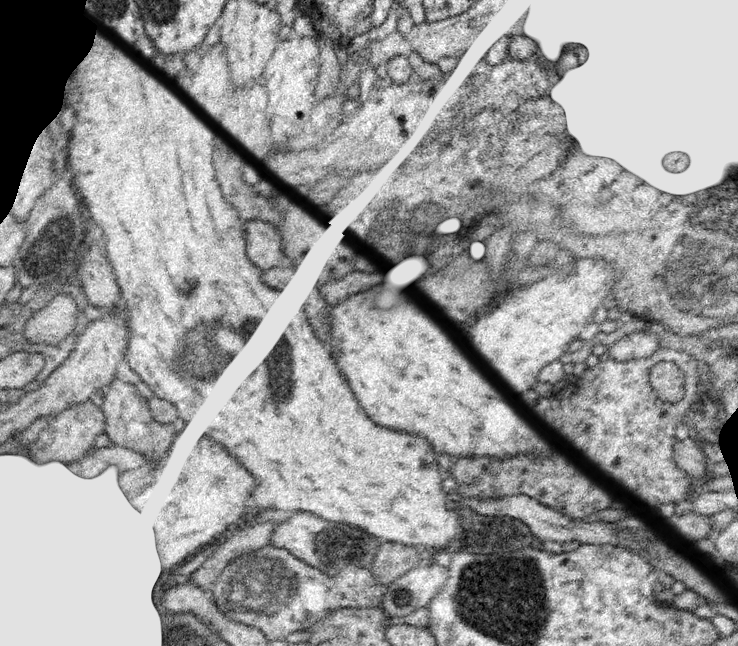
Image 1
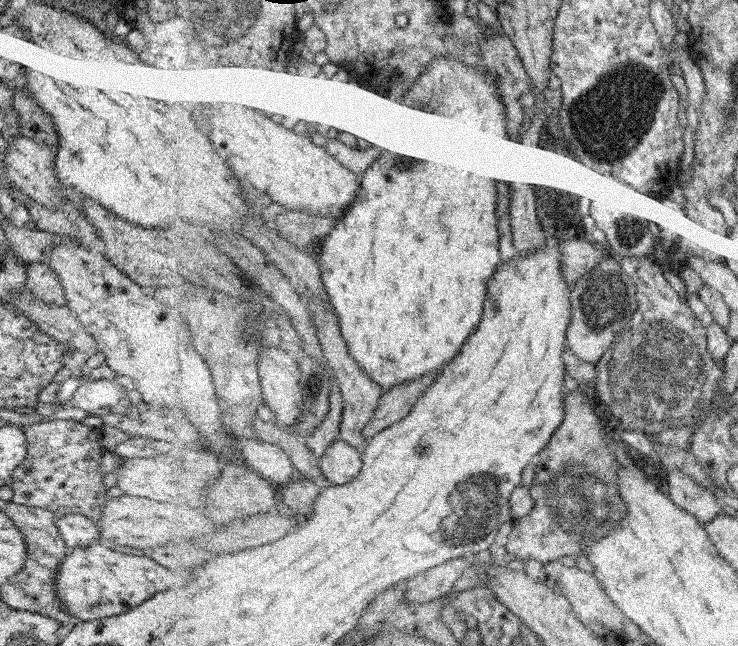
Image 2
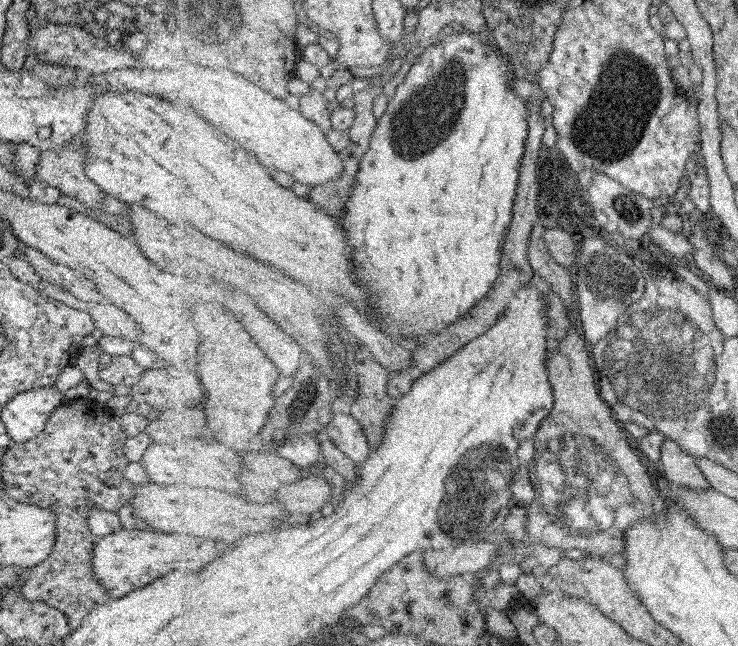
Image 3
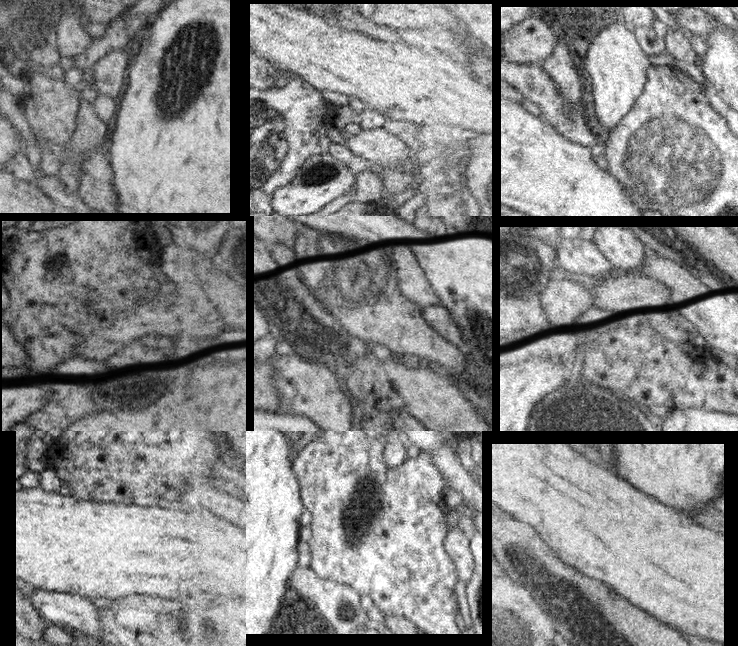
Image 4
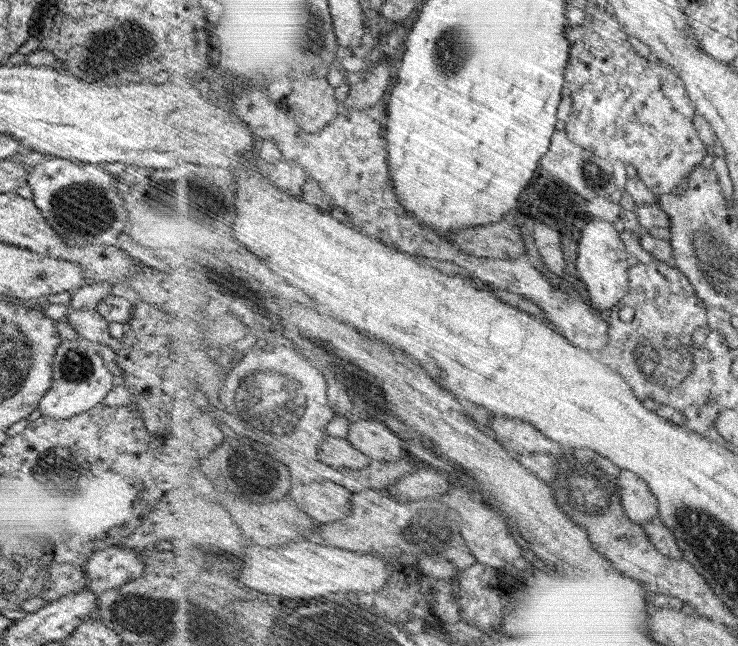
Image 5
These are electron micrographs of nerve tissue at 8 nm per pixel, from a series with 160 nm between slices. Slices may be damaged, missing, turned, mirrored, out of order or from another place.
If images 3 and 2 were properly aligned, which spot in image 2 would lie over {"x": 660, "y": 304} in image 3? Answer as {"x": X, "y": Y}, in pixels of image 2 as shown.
{"x": 658, "y": 312}

